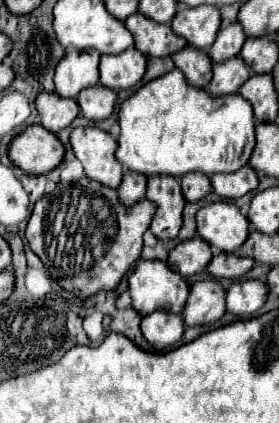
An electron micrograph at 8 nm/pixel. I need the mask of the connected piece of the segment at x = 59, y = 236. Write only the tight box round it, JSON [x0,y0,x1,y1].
[26,176,154,300]

